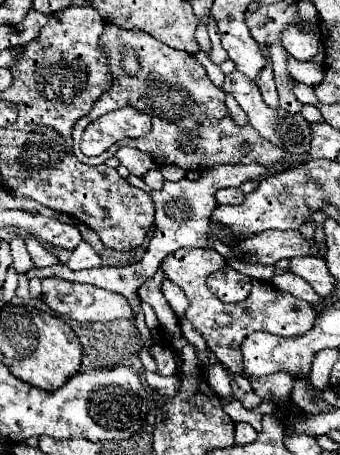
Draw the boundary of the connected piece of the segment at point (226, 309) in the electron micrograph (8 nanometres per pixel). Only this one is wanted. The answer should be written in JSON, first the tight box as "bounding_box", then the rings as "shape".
{"bounding_box":[164,249,316,375],"shape":[[[178,249],[176,253],[168,255],[164,259],[164,271],[166,277],[176,283],[186,297],[190,299],[190,307],[186,311],[186,319],[204,335],[206,345],[216,353],[218,361],[228,367],[230,373],[242,375],[240,365],[242,365],[242,353],[240,353],[240,343],[242,337],[248,337],[254,331],[268,331],[280,337],[296,337],[300,333],[306,333],[312,327],[312,321],[316,315],[312,313],[312,305],[300,299],[294,299],[288,293],[280,293],[270,281],[256,281],[252,293],[246,301],[240,303],[222,303],[210,289],[206,287],[206,277],[226,266],[226,260],[220,253],[212,249]]]}

